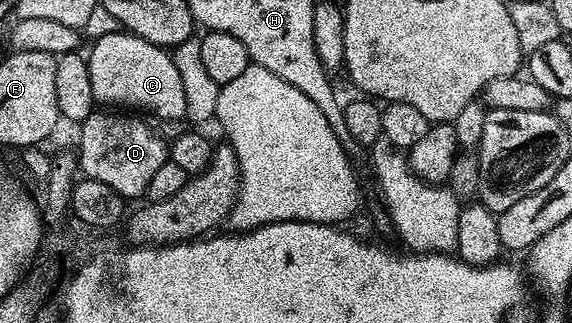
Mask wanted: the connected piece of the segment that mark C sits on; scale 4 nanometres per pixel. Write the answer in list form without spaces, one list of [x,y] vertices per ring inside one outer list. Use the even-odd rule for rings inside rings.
[[[124,30],[94,39],[91,46],[87,67],[96,103],[145,110],[162,121],[178,121],[186,115],[183,82],[172,55],[164,47]]]

